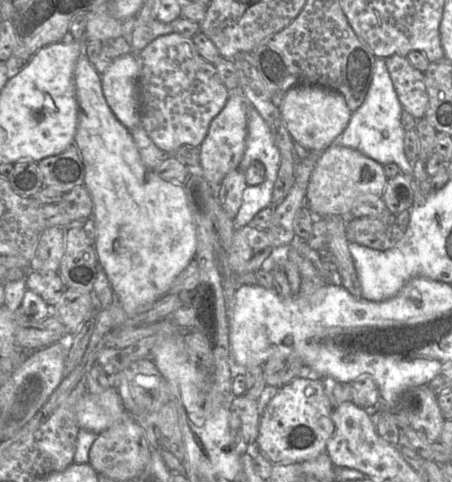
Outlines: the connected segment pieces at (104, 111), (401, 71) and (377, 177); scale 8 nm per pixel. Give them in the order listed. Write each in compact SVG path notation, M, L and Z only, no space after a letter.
M81 53L74 70L77 100L77 125L74 145L84 165L83 185L93 202L91 217L96 228L93 242L98 262L109 279L116 302L127 315L134 315L168 293L174 279L194 258L196 252L195 224L182 184L166 181L141 161L130 131L119 122L104 98L101 74Z
M393 55L383 59L402 110L416 119L424 117L428 101L424 73L414 68L406 56Z
M334 143L321 152L312 171L306 192L306 206L316 218L350 218L356 200L368 194L382 197L387 181L382 164L358 150Z

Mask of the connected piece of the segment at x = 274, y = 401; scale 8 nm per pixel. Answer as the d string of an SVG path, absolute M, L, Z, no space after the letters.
M315 376L295 377L272 393L264 405L255 441L256 450L264 454L273 465L314 459L319 454L326 452L327 442L334 432L332 412L335 405L329 392L329 382L324 382Z

